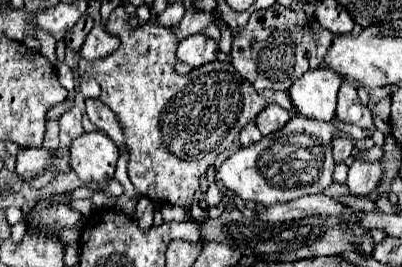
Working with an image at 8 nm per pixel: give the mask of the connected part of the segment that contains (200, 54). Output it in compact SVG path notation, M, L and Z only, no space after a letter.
M193 34L187 36L185 40L179 42L177 46L177 58L185 64L189 64L191 68L203 66L207 62L215 62L217 60L217 40L205 36L205 34Z

